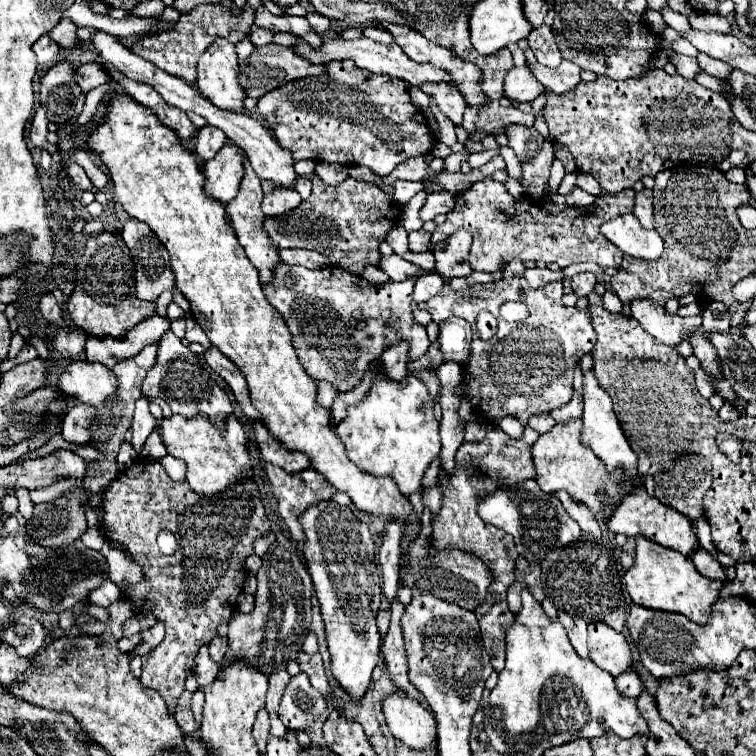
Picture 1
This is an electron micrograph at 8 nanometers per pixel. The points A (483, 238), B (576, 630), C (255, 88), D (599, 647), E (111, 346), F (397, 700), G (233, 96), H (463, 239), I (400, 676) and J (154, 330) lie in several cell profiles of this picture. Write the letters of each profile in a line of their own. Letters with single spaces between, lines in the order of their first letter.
A
B
C
D
E J
F
G
H
I

